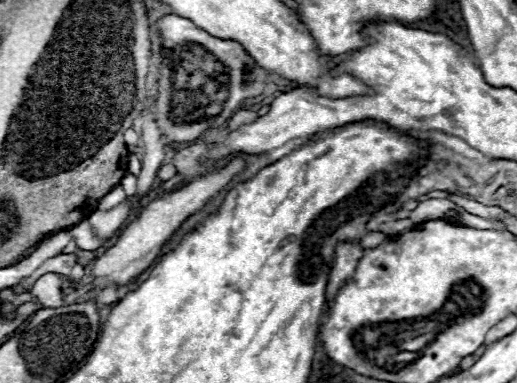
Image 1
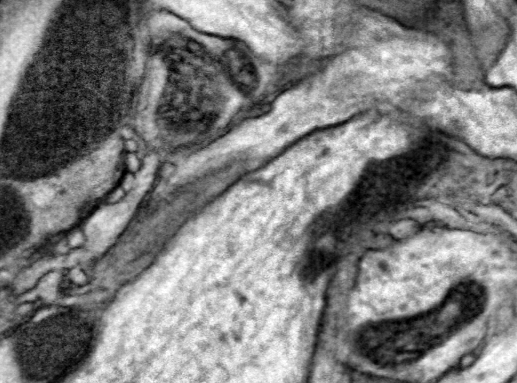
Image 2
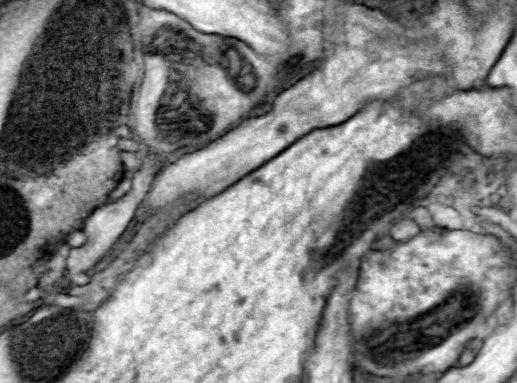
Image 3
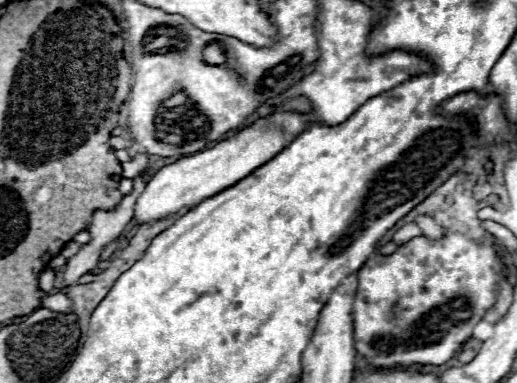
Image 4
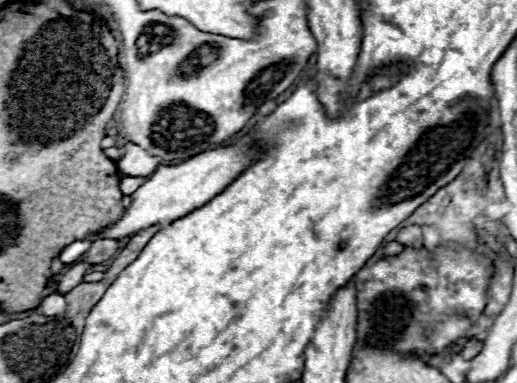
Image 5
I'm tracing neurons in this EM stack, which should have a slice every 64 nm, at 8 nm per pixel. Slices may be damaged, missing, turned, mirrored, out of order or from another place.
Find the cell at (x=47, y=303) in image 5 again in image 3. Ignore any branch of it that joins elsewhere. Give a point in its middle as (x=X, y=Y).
(x=63, y=301)

